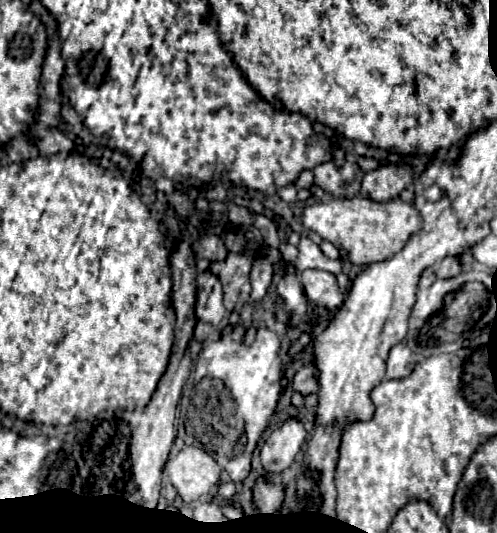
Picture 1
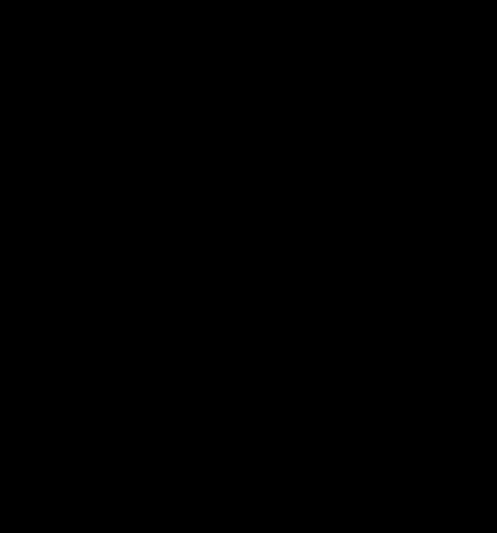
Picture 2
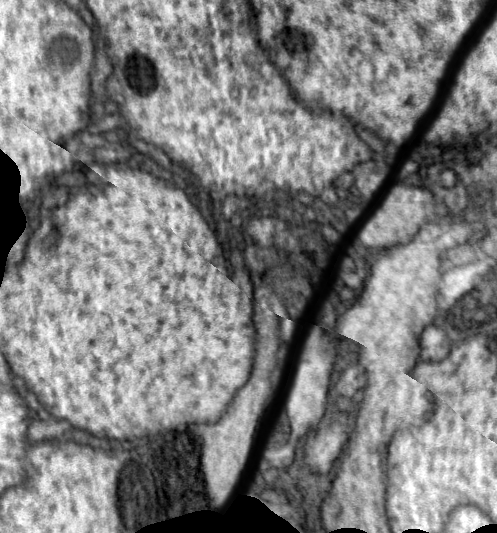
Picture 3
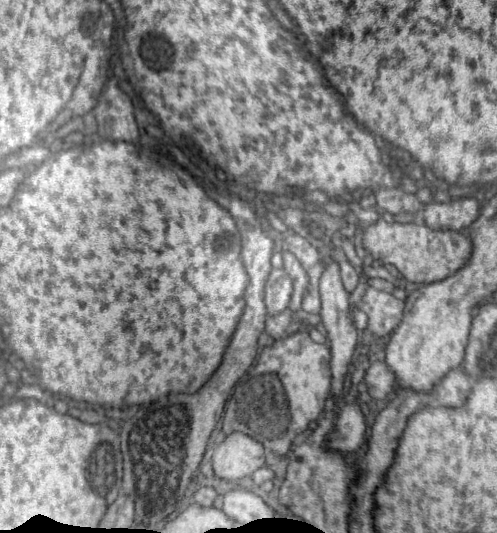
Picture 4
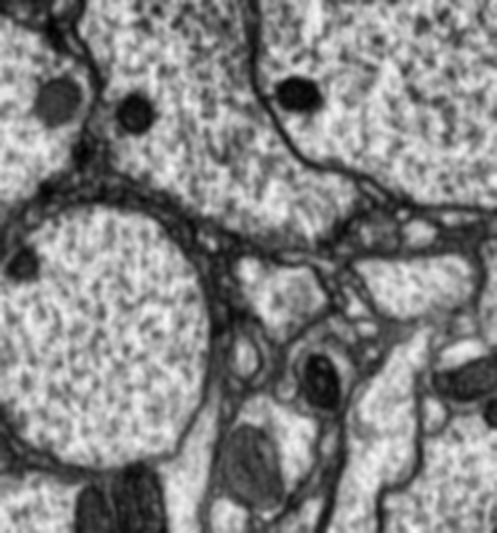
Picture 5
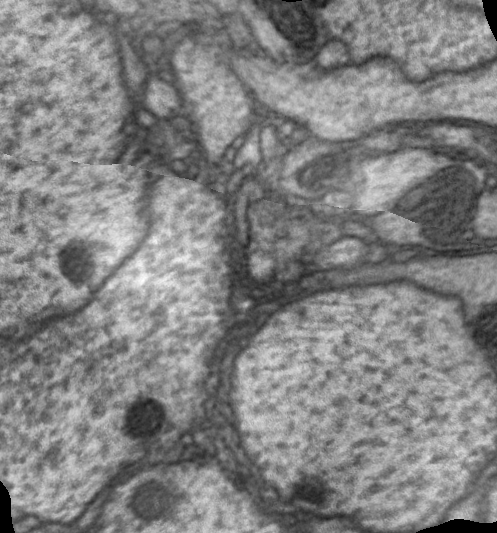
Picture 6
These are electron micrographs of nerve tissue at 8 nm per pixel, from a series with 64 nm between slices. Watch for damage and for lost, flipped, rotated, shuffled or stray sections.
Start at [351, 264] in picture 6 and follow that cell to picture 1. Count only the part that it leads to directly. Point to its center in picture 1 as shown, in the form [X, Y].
[210, 310]

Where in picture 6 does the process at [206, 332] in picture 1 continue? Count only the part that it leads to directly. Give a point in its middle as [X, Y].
[377, 251]

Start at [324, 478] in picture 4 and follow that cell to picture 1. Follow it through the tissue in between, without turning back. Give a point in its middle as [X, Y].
[270, 499]

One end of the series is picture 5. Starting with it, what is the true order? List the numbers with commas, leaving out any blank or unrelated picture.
5, 6, 3, 1, 4

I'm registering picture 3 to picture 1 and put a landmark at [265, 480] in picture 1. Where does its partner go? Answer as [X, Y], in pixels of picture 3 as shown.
[311, 469]

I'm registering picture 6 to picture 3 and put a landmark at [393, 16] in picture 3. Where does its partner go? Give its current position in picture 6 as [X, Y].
[9, 194]

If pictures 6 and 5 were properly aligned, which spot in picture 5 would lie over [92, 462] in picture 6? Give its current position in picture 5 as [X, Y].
[121, 57]

